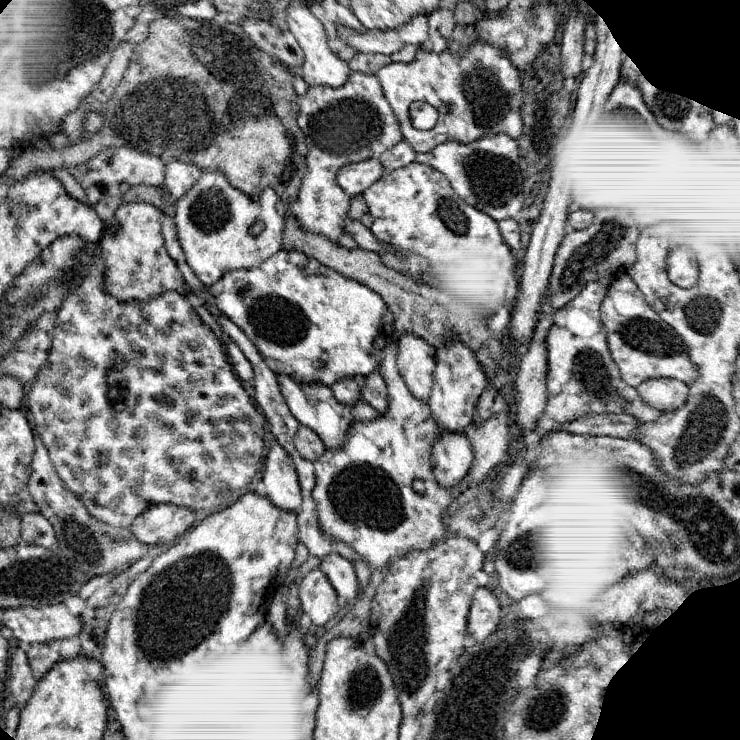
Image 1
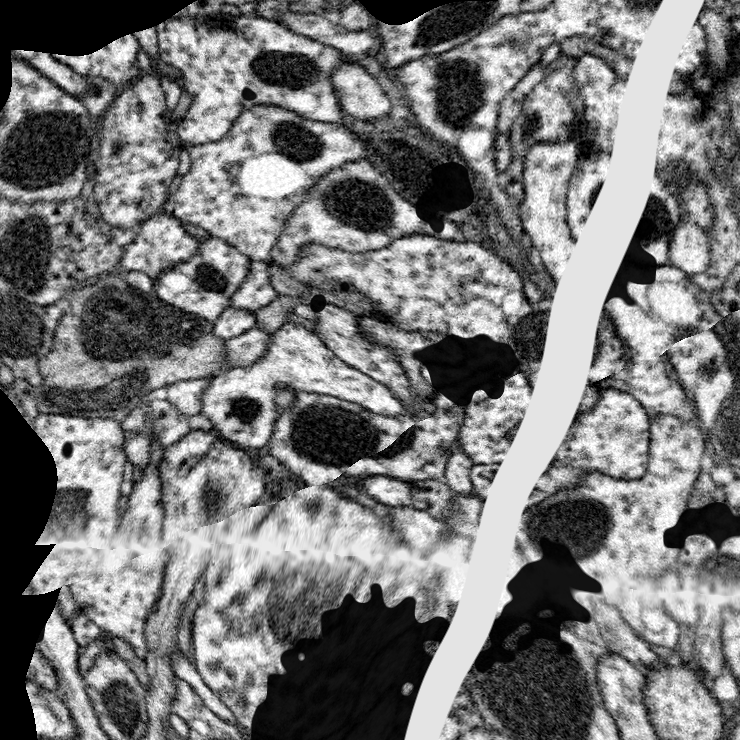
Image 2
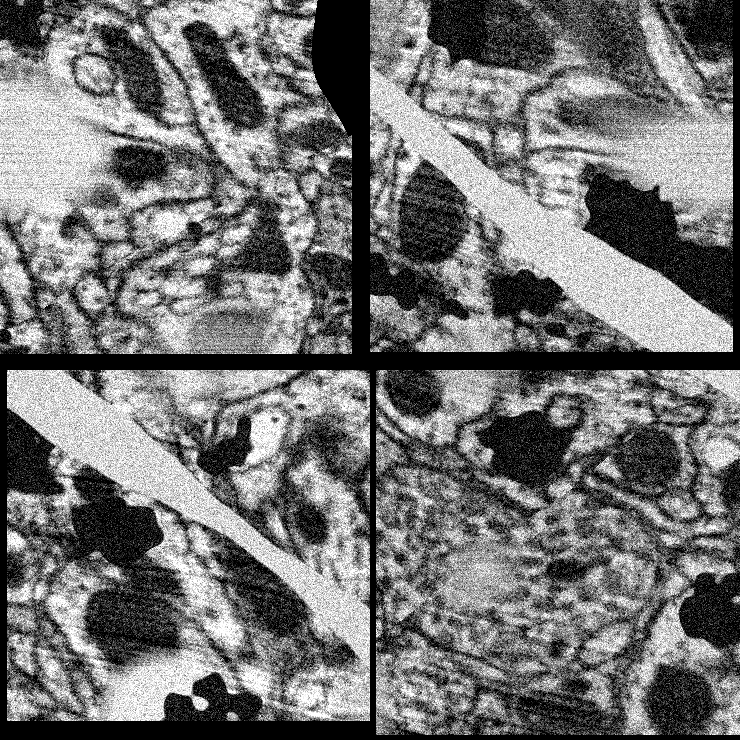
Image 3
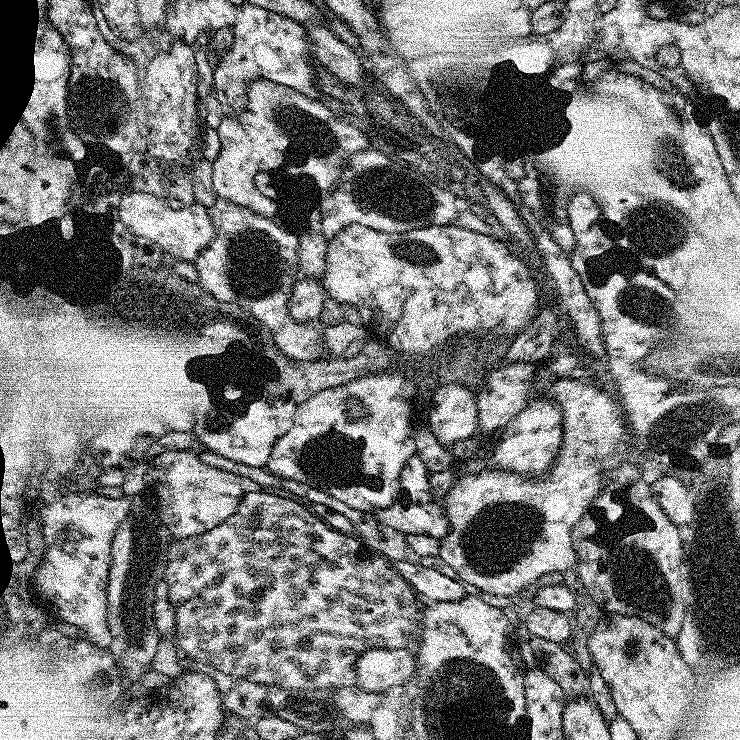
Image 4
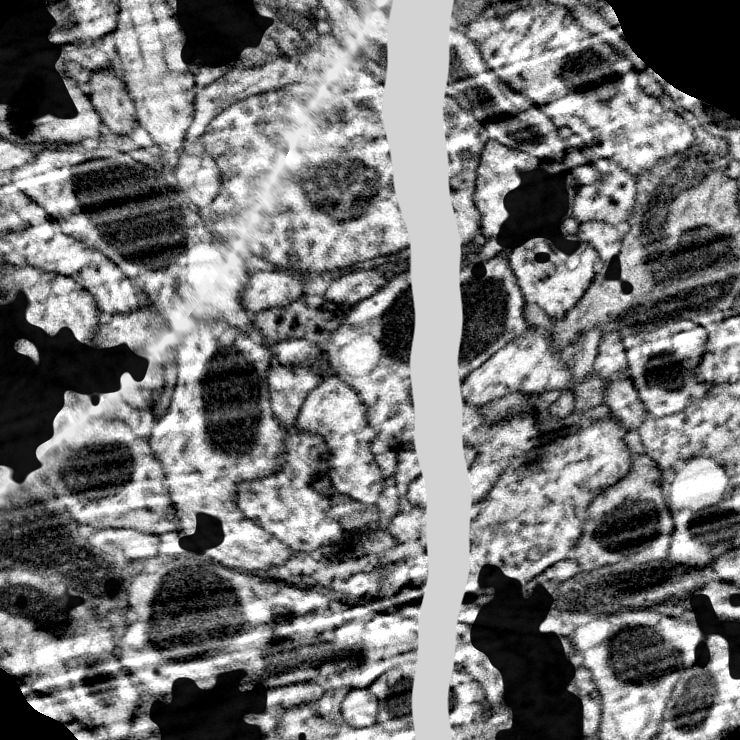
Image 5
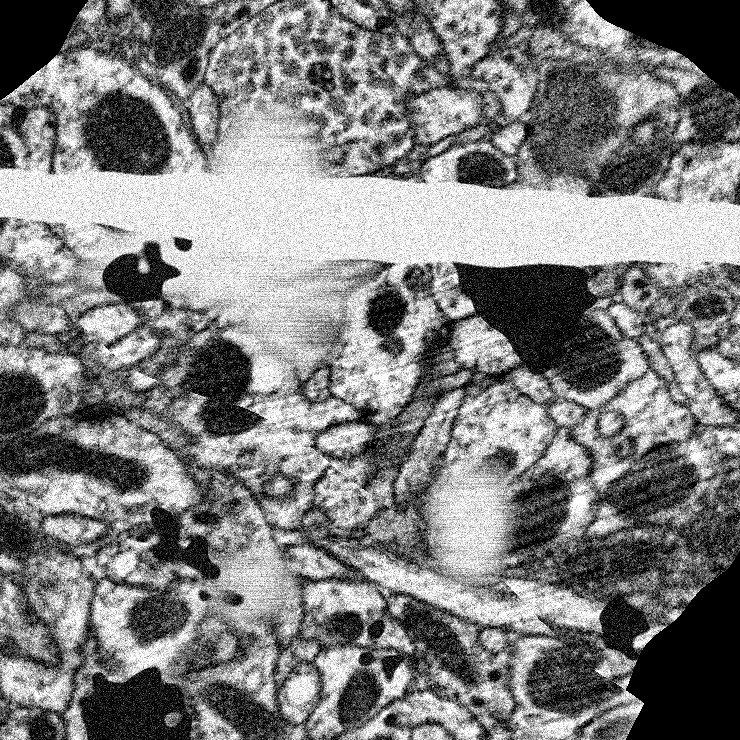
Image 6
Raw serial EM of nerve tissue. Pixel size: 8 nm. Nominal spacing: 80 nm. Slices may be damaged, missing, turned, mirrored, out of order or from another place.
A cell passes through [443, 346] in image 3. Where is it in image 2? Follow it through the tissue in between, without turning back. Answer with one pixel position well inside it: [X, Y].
[240, 402]

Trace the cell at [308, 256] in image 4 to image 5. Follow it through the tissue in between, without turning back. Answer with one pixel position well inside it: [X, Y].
[619, 397]

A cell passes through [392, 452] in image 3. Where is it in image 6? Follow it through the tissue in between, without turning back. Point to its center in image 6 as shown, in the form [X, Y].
[439, 112]

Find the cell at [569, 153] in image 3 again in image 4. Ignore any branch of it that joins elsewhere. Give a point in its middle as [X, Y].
[425, 290]

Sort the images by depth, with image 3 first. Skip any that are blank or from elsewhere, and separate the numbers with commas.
3, 6, 1, 4, 5, 2

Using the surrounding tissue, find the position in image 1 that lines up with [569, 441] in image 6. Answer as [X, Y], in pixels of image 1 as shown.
[432, 149]

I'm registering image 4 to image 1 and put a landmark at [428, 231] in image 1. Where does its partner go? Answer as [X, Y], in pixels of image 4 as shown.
[406, 282]

